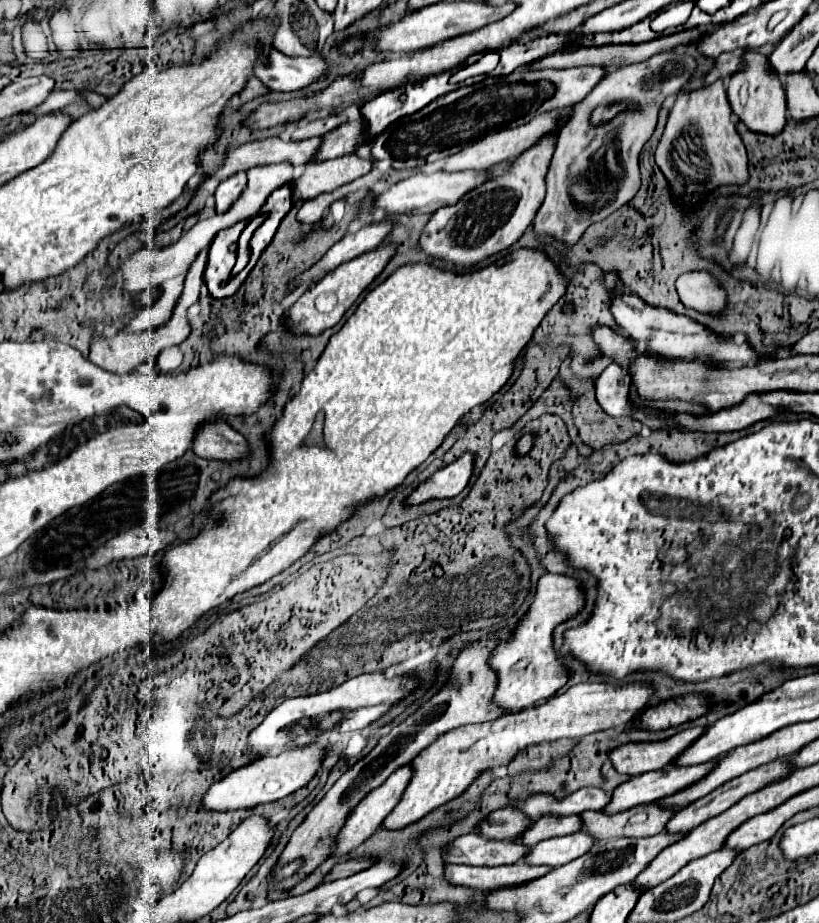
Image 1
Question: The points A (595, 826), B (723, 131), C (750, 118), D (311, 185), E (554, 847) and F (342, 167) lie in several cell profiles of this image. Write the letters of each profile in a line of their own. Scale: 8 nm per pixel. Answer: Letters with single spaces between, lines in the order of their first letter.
A
B
C
D F
E

